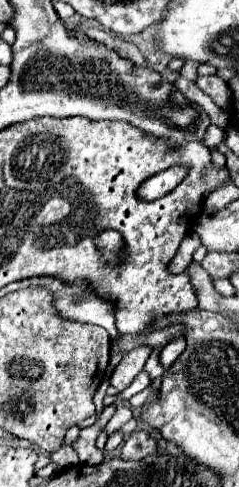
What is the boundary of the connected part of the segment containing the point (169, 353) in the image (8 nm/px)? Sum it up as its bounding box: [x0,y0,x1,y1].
[159,337,185,371]

